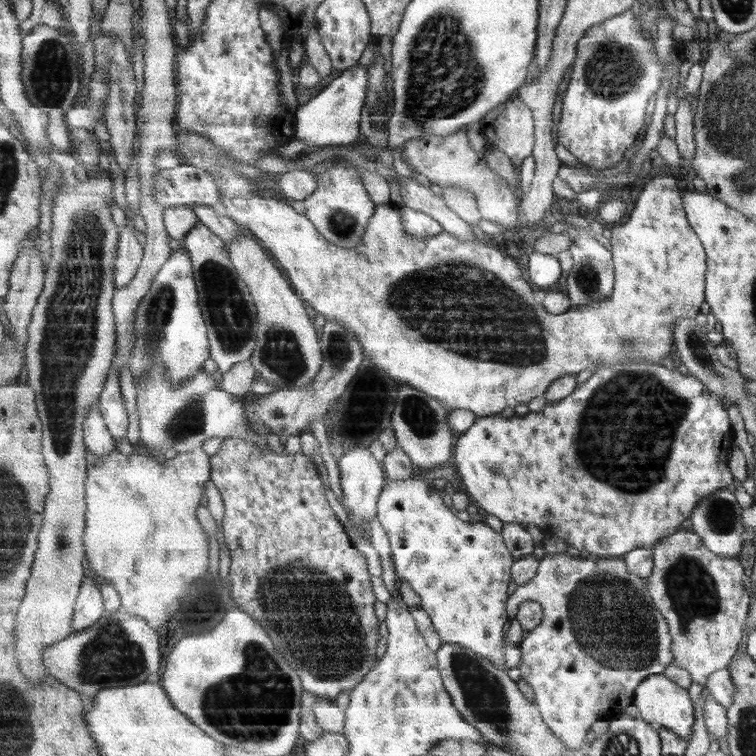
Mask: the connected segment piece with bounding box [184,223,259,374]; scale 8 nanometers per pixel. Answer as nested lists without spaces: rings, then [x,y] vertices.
[[[197,224],[185,240],[192,256],[200,305],[208,323],[211,359],[222,374],[229,372],[238,362],[250,360],[258,345],[258,312],[248,284],[239,276],[230,259],[228,246],[208,226]]]

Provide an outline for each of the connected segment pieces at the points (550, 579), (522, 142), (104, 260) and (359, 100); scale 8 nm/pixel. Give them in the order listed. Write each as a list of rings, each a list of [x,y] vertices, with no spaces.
[[[567,552],[563,553],[546,553],[540,560],[540,567],[537,574],[525,584],[517,586],[515,591],[510,595],[508,600],[508,613],[511,618],[518,615],[521,603],[528,600],[537,601],[542,604],[545,616],[542,623],[536,626],[529,638],[525,638],[520,644],[522,658],[517,666],[521,672],[521,678],[525,679],[535,691],[535,703],[540,708],[544,721],[552,729],[552,733],[568,748],[569,751],[576,751],[581,748],[590,734],[589,727],[595,720],[607,720],[619,715],[627,705],[632,704],[633,691],[635,687],[649,675],[660,675],[665,667],[672,663],[671,655],[671,637],[665,619],[661,613],[653,606],[649,593],[645,588],[642,579],[630,572],[627,572],[626,564],[621,557],[596,557],[590,555],[585,558],[579,556],[569,556]]]
[[[520,96],[494,108],[483,128],[489,147],[503,151],[515,167],[534,153],[536,120],[532,108]]]
[[[99,164],[98,166],[95,165],[92,168],[88,168],[88,173],[89,178],[85,183],[77,183],[75,185],[65,186],[64,191],[60,192],[60,195],[54,202],[54,211],[52,216],[53,232],[51,237],[51,260],[46,268],[46,283],[43,292],[41,293],[41,296],[39,296],[37,306],[33,311],[32,321],[28,328],[29,340],[26,344],[25,368],[28,372],[27,383],[31,385],[32,388],[37,392],[38,412],[40,413],[41,421],[44,424],[44,458],[48,464],[52,487],[52,491],[48,494],[48,498],[46,500],[44,527],[39,534],[40,548],[36,552],[36,562],[33,565],[32,575],[28,582],[26,595],[22,600],[20,611],[18,612],[16,618],[17,659],[19,659],[21,662],[20,669],[24,672],[24,675],[27,676],[29,680],[34,682],[34,684],[42,684],[42,682],[46,680],[46,676],[50,674],[48,668],[44,664],[44,650],[56,642],[65,640],[74,631],[72,624],[76,611],[77,599],[80,595],[80,588],[84,582],[84,577],[87,576],[85,574],[85,566],[83,566],[83,562],[85,562],[85,558],[87,558],[84,534],[86,531],[86,515],[88,512],[86,490],[86,482],[88,479],[88,448],[84,442],[85,417],[87,417],[89,407],[93,407],[93,405],[98,405],[99,403],[99,397],[101,397],[101,393],[103,393],[103,389],[105,389],[105,381],[107,381],[107,377],[109,377],[109,371],[111,371],[111,367],[114,364],[114,358],[116,354],[116,316],[114,315],[113,301],[117,288],[114,275],[114,266],[118,257],[120,228],[117,227],[117,224],[115,224],[115,220],[113,220],[113,214],[111,214],[111,206],[109,206],[109,200],[112,200],[113,197],[113,182],[111,179],[111,174],[107,171],[107,169],[103,169]]]
[[[356,65],[341,72],[312,99],[299,106],[295,116],[294,138],[305,141],[308,146],[342,146],[353,144],[361,132],[361,112],[368,100],[369,67]]]

